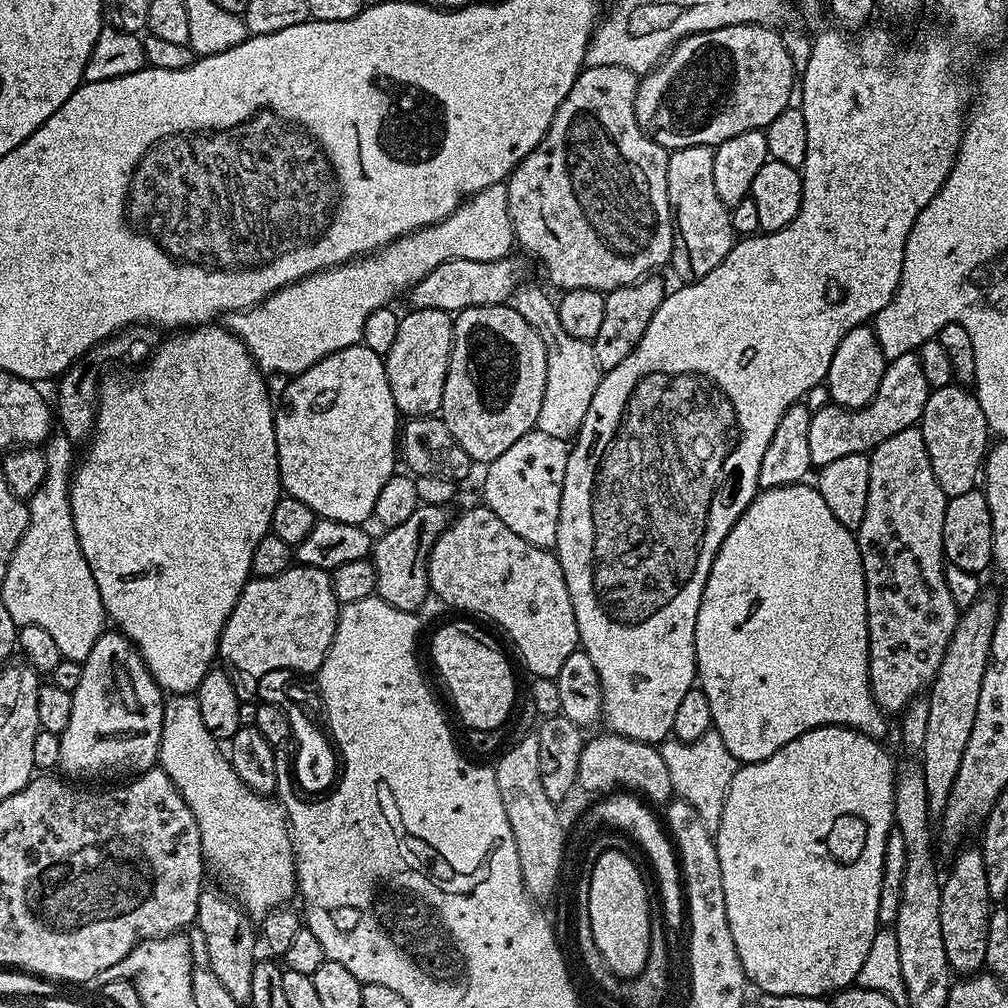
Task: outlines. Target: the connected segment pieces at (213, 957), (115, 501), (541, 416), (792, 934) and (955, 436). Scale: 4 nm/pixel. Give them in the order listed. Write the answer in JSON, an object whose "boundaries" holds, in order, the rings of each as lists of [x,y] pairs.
{"boundaries":[[[[219,891],[200,893],[194,924],[204,935],[204,952],[208,955],[206,967],[212,971],[214,978],[218,978],[218,982],[222,982],[222,987],[234,997],[234,1002],[248,1006],[252,1003],[250,982],[254,982],[254,966],[258,959],[258,932],[253,917],[241,908],[240,903],[227,891]]],[[[193,326],[169,336],[172,337],[157,346],[156,353],[149,358],[145,368],[128,372],[125,376],[105,375],[101,379],[98,385],[96,422],[86,444],[88,460],[81,459],[75,465],[71,477],[69,506],[78,544],[94,574],[94,582],[98,582],[98,594],[102,594],[102,606],[107,619],[111,623],[113,620],[116,623],[113,625],[131,640],[144,659],[144,665],[156,679],[156,685],[165,693],[192,694],[210,665],[217,659],[220,631],[234,610],[241,590],[248,585],[254,546],[258,546],[258,542],[269,535],[274,506],[280,501],[282,489],[278,470],[274,400],[268,393],[265,373],[248,353],[248,348],[223,326]]],[[[527,282],[517,287],[510,301],[511,308],[534,326],[548,351],[546,394],[542,394],[542,410],[538,414],[536,428],[542,434],[550,434],[550,438],[568,442],[579,432],[586,410],[590,410],[590,398],[594,390],[598,390],[602,370],[598,366],[598,358],[594,358],[591,343],[574,338],[564,329],[556,305],[557,301],[551,300],[538,285]]],[[[831,724],[825,728],[815,728],[798,738],[794,742],[786,742],[782,750],[770,754],[770,758],[759,760],[753,764],[745,764],[737,767],[734,778],[730,782],[728,797],[722,810],[720,824],[714,829],[714,839],[716,849],[718,850],[718,862],[722,866],[722,890],[726,894],[726,918],[730,922],[730,934],[734,934],[734,946],[738,950],[738,958],[744,967],[744,975],[749,981],[752,980],[760,987],[761,993],[769,996],[818,996],[827,997],[829,994],[835,994],[844,991],[855,981],[858,970],[862,970],[862,962],[866,962],[866,954],[870,954],[870,942],[874,942],[874,934],[878,931],[880,919],[878,918],[878,890],[882,886],[882,866],[884,865],[884,855],[886,854],[886,838],[894,830],[894,786],[896,785],[897,761],[892,761],[890,753],[884,749],[885,745],[881,741],[870,738],[853,728],[842,728],[838,724]]],[[[953,382],[931,389],[918,425],[926,442],[926,454],[930,454],[934,478],[938,478],[938,486],[942,486],[942,490],[950,498],[971,492],[977,487],[982,476],[984,458],[990,447],[986,414],[982,414],[982,406],[975,391],[968,389],[967,392],[964,388],[967,387]]]]}

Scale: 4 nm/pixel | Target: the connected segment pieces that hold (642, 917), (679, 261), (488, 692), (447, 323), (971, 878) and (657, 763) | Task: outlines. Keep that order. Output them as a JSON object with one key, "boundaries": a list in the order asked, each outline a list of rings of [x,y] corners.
{"boundaries":[[[[604,852],[592,864],[592,873],[588,876],[588,901],[586,907],[590,916],[590,927],[594,940],[598,944],[602,956],[609,964],[609,969],[621,978],[636,976],[646,966],[646,958],[650,954],[650,914],[648,901],[650,893],[644,885],[644,876],[640,868],[624,852]]],[[[706,146],[675,149],[666,166],[666,190],[674,213],[670,268],[676,271],[680,282],[706,278],[706,274],[730,254],[734,243],[729,205],[718,198],[718,190],[714,187],[713,149]]],[[[444,624],[432,636],[432,660],[452,695],[452,704],[465,729],[490,730],[501,727],[516,704],[516,676],[512,673],[512,664],[504,657],[502,649],[483,640],[483,636],[483,630],[476,624]]],[[[412,308],[400,316],[398,338],[384,356],[386,378],[390,382],[390,394],[394,394],[394,406],[401,417],[437,415],[442,406],[442,390],[446,386],[448,363],[452,357],[452,326],[454,320],[449,313],[433,308]]],[[[972,846],[956,856],[948,877],[943,877],[940,886],[942,898],[942,946],[946,946],[948,967],[961,977],[979,973],[986,958],[986,933],[990,927],[990,914],[994,901],[986,887],[986,870],[982,866],[979,847]]],[[[603,734],[587,741],[578,758],[577,785],[589,784],[598,794],[612,794],[620,790],[639,794],[653,805],[663,805],[673,799],[674,793],[670,782],[670,770],[662,762],[662,754],[655,744],[643,744],[625,736]]]]}

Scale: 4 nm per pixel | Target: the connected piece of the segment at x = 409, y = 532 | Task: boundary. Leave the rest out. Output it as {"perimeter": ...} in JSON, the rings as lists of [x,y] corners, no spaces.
{"perimeter":[[[421,504],[406,522],[387,529],[384,537],[375,541],[371,561],[376,571],[375,595],[403,612],[416,612],[424,599],[429,599],[428,555],[437,538],[450,523],[449,509],[439,504]]]}

